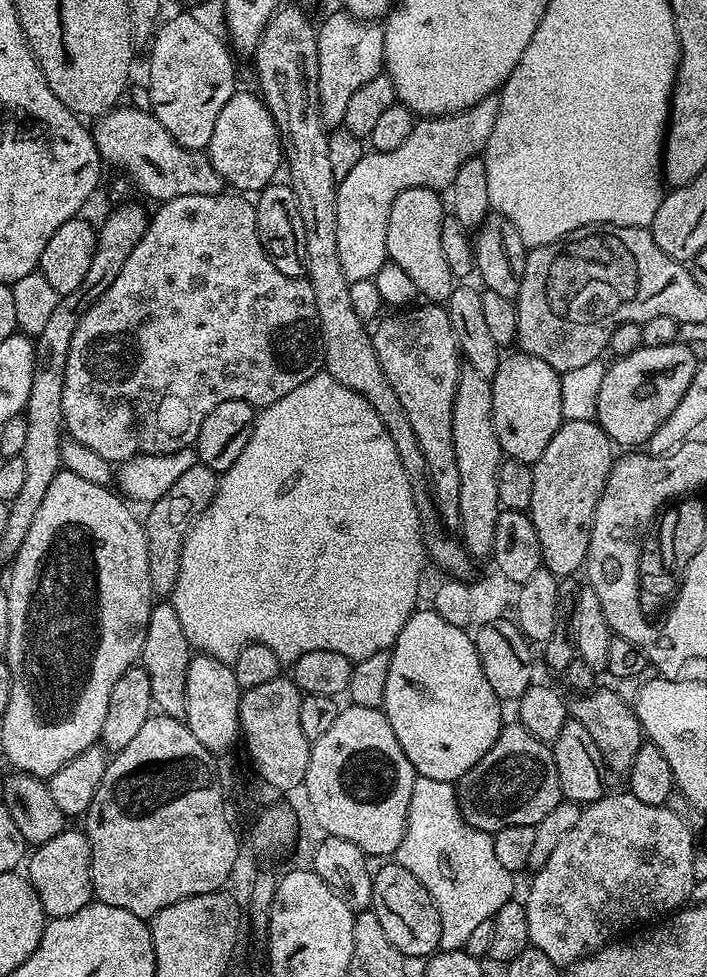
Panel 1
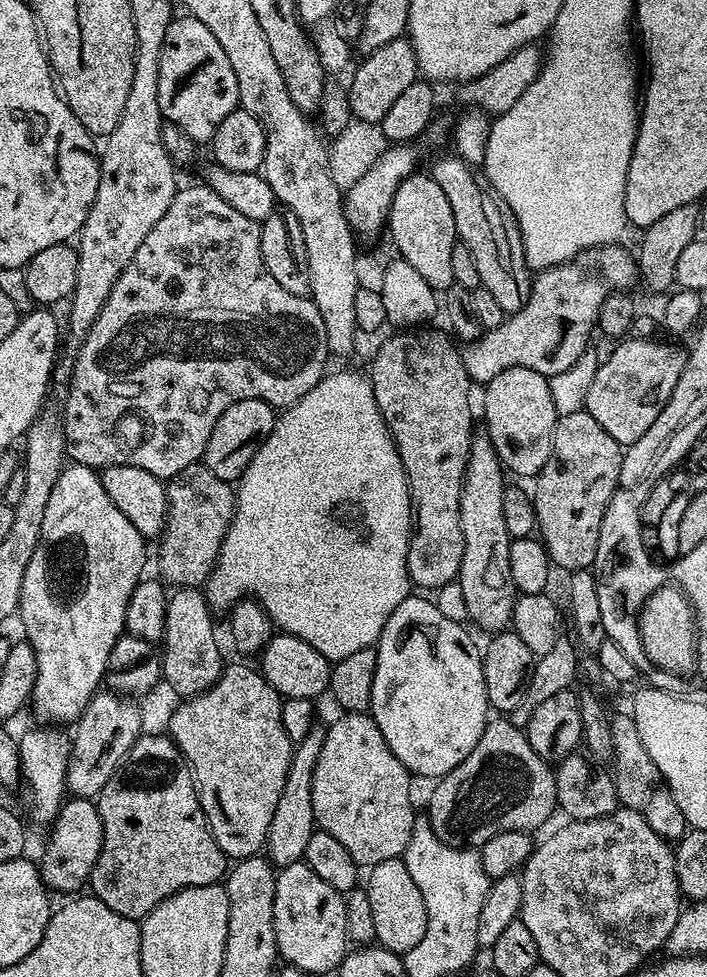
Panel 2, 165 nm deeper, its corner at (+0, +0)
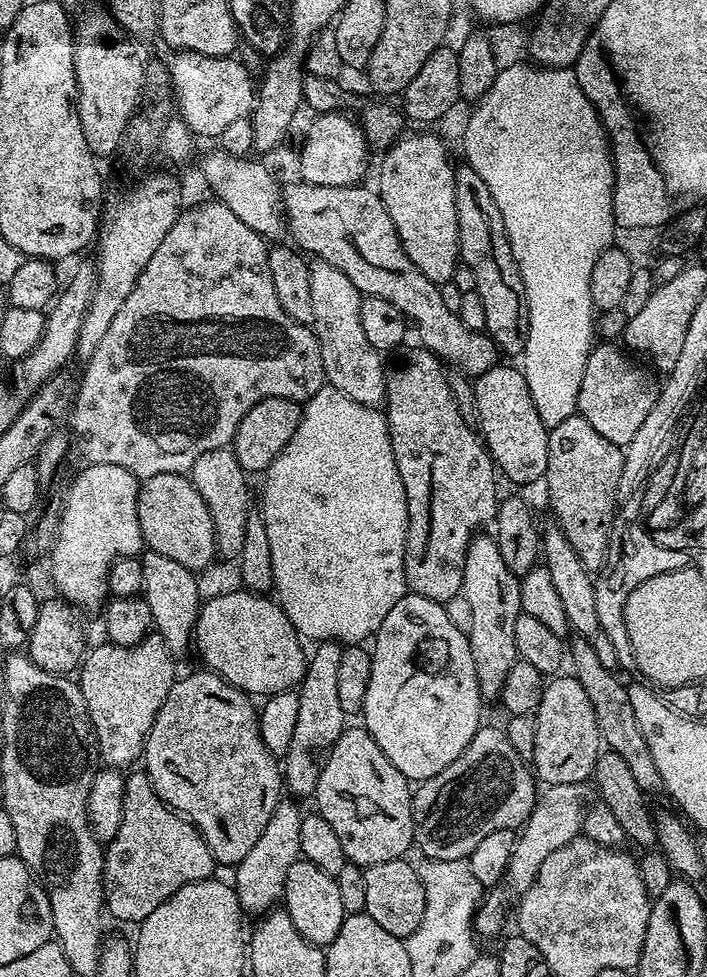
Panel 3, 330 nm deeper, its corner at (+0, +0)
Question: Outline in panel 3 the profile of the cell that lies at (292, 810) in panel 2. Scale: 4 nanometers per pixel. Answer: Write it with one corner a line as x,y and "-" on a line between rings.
320,642
311,649
306,660
304,676
298,685
298,722
290,737
290,750
282,757
282,784
293,797
315,797
320,769
324,767
328,753
344,733
346,717
338,702
338,665
342,662
344,648
336,642

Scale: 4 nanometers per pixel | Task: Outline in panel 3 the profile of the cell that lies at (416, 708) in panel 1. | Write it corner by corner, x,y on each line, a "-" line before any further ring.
405,598
398,601
396,608
390,610
386,622
382,622
380,631
376,633
374,637
376,645
371,645
370,648
372,669
370,670
370,687
366,690
362,724
368,729
374,742
378,742
382,754
386,754
386,758
390,758
390,762
394,762
394,766
398,766
398,770
409,782
423,782
442,774
442,770
446,770
446,766
450,766
450,762
454,762
454,758
461,756
466,750
466,746
470,746
474,734
482,727
482,720
480,720
482,697
478,686
478,674
474,670
474,654
468,645
465,629
461,625
459,628
458,625
452,624
451,618
444,616
444,612
440,608
443,607
438,606
437,601
423,598

